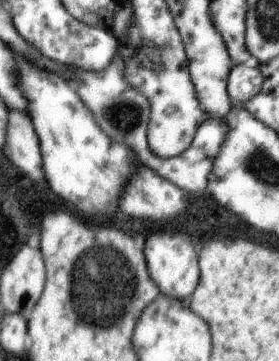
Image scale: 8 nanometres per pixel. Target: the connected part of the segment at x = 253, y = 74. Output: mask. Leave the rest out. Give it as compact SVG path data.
M237 65L228 74L227 89L233 105L241 106L261 92L263 75L258 68Z

